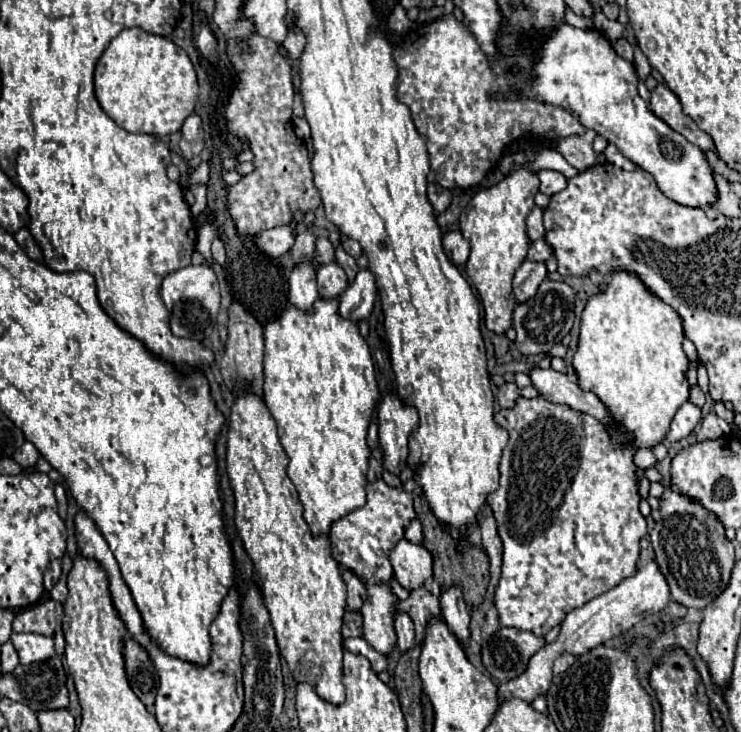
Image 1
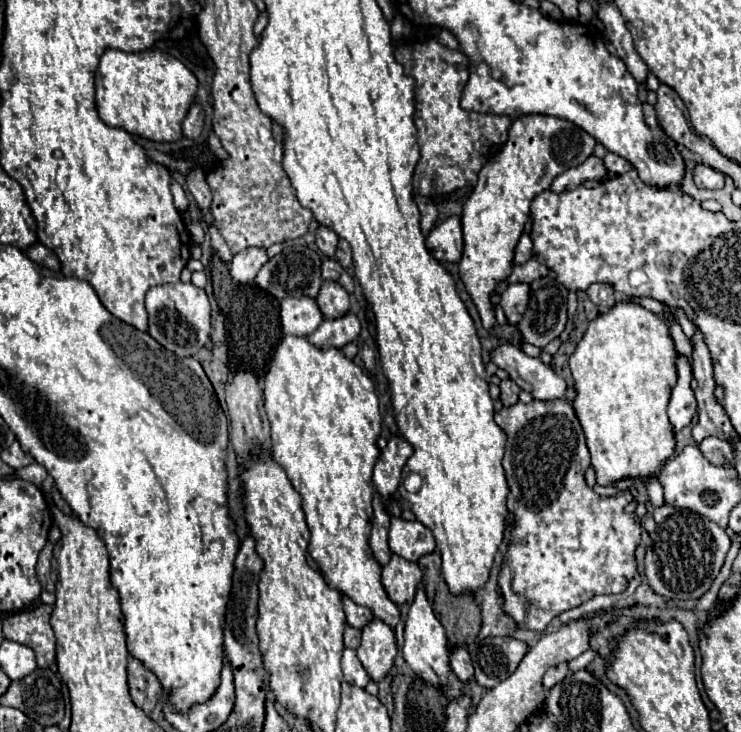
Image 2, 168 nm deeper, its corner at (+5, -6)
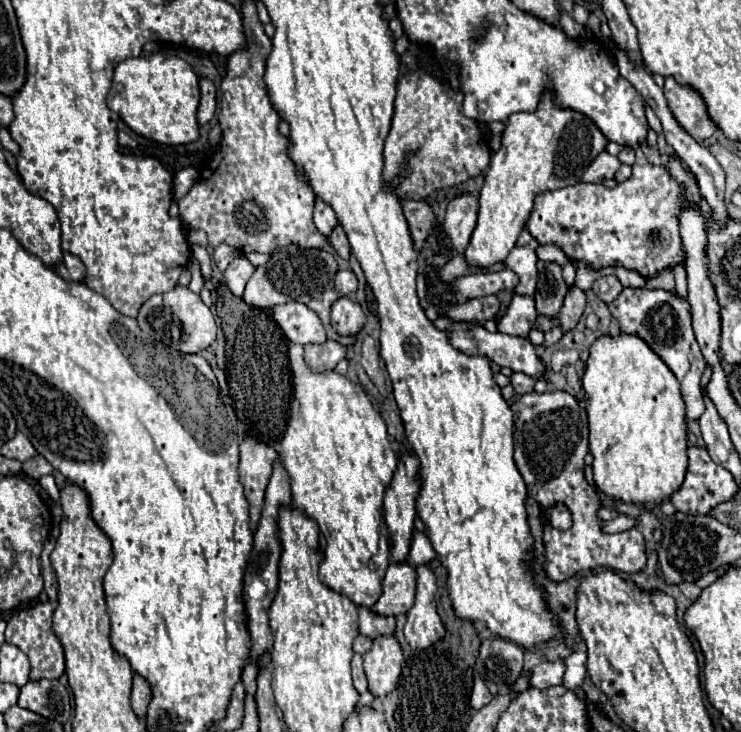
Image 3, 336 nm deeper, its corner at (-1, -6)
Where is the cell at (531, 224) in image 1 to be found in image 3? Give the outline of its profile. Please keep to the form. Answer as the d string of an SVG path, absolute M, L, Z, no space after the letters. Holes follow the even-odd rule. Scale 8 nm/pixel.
M532 240L526 246L512 248L512 252L506 258L506 266L520 276L520 284L514 290L518 294L526 294L526 296L534 294L534 288L536 288L536 262L538 262L536 248L538 248L538 244L536 244L536 240Z

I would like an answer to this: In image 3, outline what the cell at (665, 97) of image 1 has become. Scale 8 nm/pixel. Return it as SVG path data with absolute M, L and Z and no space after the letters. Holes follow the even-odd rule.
M666 78L664 94L674 118L690 136L694 136L694 140L702 144L716 132L716 126L708 118L706 104L698 92L688 86L676 84L674 78Z

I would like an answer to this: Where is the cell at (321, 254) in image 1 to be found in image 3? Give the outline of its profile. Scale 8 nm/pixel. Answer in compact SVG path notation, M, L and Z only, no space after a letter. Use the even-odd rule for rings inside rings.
M338 270L334 282L336 282L336 288L342 290L342 294L346 294L346 296L356 292L356 286L358 286L358 280L352 270Z

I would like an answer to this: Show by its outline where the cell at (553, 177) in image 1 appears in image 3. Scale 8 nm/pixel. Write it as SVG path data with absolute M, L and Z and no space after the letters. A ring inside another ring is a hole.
M606 150L594 158L594 162L582 174L582 182L602 182L606 178L614 178L620 162L616 156L610 156Z

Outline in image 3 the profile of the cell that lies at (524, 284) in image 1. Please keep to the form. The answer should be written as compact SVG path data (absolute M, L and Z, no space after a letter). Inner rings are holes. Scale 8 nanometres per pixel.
M514 294L510 304L508 304L504 318L498 324L498 330L512 334L512 336L524 336L526 338L536 316L538 314L536 314L536 308L534 308L534 300L530 296Z

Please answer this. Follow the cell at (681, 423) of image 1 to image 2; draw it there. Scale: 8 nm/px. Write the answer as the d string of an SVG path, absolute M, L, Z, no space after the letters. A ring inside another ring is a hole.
M682 354L676 356L676 370L678 370L678 382L672 390L672 398L668 404L668 416L670 416L674 430L678 432L692 422L696 414L696 398L694 398L694 390L690 388L692 368L686 356Z

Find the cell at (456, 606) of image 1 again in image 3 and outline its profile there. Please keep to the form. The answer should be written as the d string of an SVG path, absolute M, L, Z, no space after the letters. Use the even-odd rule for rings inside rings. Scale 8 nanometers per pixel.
M474 678L474 684L472 684L472 696L470 696L472 708L480 710L480 708L486 706L490 700L492 700L492 694L490 694L490 690L486 688L486 684L482 682L482 678Z

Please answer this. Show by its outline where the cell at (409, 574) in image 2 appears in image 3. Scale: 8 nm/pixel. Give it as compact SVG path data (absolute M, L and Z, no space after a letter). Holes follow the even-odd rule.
M392 562L382 582L382 596L372 606L376 614L398 616L406 614L414 604L416 570L408 562Z

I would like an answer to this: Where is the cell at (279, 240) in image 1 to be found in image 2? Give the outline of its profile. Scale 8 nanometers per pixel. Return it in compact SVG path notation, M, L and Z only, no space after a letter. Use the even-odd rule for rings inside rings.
M246 248L244 252L236 254L230 262L230 276L236 284L250 284L258 270L268 262L266 250L262 248Z

